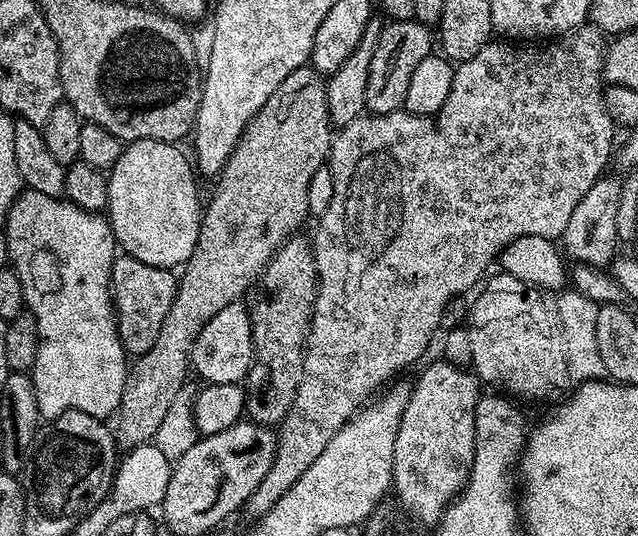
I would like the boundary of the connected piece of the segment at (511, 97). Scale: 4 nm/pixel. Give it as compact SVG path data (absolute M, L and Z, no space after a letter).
M591 23L579 25L572 32L549 40L547 43L513 43L508 39L493 39L482 47L482 51L478 51L478 55L474 55L474 59L466 59L455 66L454 83L450 83L450 95L434 116L416 116L403 109L382 114L366 113L354 123L343 126L339 130L340 138L336 141L336 155L332 163L333 198L330 199L329 206L315 224L317 227L316 237L314 236L313 240L313 253L317 279L316 297L312 308L308 343L304 346L300 382L298 391L294 395L294 403L278 426L274 463L270 471L266 471L266 479L258 483L254 495L248 500L246 509L247 512L253 513L253 518L259 519L266 511L270 511L270 507L274 507L274 503L278 503L278 499L282 499L282 495L286 495L286 491L294 487L302 471L306 471L306 467L310 467L310 463L314 463L314 459L322 455L326 443L334 439L336 432L355 415L361 406L385 382L400 375L395 375L395 373L400 373L407 365L414 364L427 351L428 344L431 343L432 336L435 335L436 328L439 327L440 320L443 319L452 297L466 292L467 289L474 287L476 289L482 281L480 276L491 265L494 265L506 246L514 243L514 239L522 235L563 238L566 223L570 223L570 214L573 213L574 207L578 207L582 195L586 195L586 191L594 187L596 180L607 170L604 168L607 167L608 160L611 157L613 160L614 157L612 136L615 135L617 126L614 124L612 114L608 112L606 89L602 84L605 52L605 34Z

